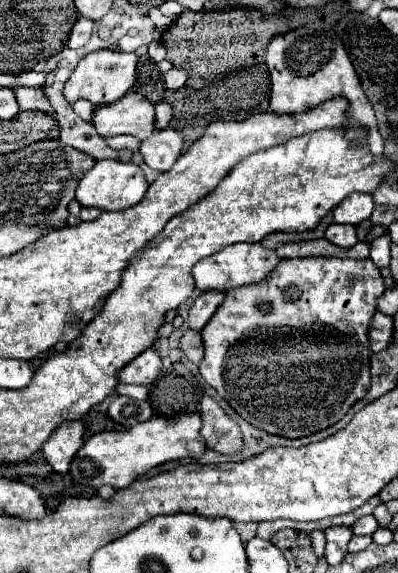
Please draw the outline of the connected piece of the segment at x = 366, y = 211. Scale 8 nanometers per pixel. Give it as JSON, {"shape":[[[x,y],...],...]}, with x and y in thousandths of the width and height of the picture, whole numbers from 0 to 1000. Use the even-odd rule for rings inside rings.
{"shape":[[[889,335],[879,342],[869,342],[834,370],[834,387],[844,391],[905,391],[910,384],[930,380],[940,366],[940,353],[930,339],[905,339]]]}

